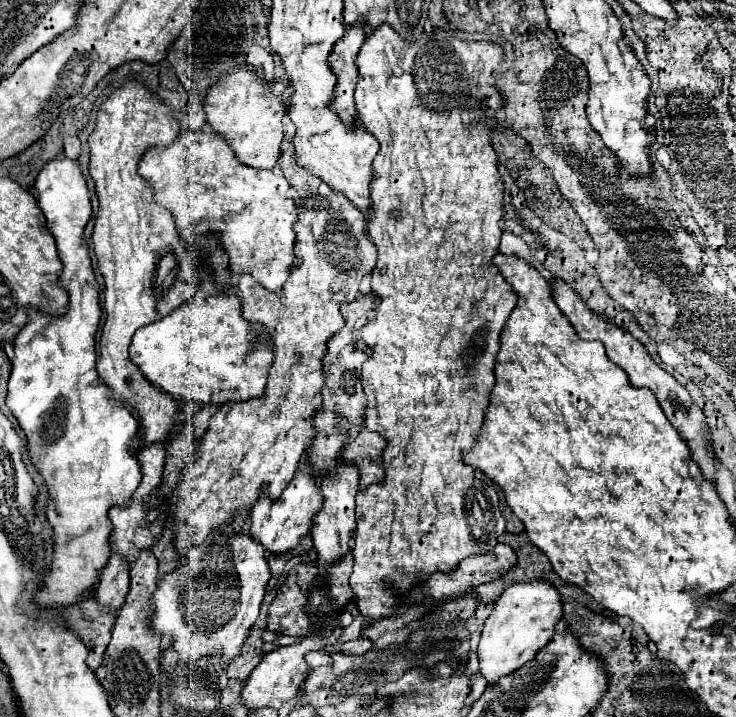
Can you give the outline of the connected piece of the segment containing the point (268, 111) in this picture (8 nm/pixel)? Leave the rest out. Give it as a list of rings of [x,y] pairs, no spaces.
[[[239,65],[233,73],[219,77],[205,95],[203,101],[205,115],[213,131],[225,135],[235,149],[239,161],[257,167],[257,169],[273,169],[279,159],[279,143],[283,139],[283,101],[275,99],[273,83],[255,73],[249,65]]]

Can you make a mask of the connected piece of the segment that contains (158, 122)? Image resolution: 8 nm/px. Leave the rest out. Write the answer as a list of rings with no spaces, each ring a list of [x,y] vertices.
[[[127,77],[97,111],[97,123],[89,135],[91,163],[89,173],[95,181],[99,197],[99,213],[93,229],[93,247],[99,259],[99,271],[105,279],[105,325],[101,335],[101,349],[97,373],[113,389],[115,397],[127,401],[129,409],[137,409],[141,425],[145,427],[143,439],[147,443],[163,441],[177,433],[181,411],[175,401],[155,389],[129,359],[129,345],[133,333],[149,323],[155,323],[185,301],[189,301],[199,283],[195,259],[187,253],[185,243],[179,239],[175,221],[169,209],[159,205],[147,179],[137,175],[137,163],[151,145],[169,145],[179,133],[179,119],[153,95],[145,81]]]

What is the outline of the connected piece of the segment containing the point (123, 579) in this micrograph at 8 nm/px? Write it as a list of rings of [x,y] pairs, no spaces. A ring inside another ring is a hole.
[[[113,551],[97,585],[97,601],[109,607],[113,613],[123,605],[127,589],[129,589],[129,563],[121,553]]]

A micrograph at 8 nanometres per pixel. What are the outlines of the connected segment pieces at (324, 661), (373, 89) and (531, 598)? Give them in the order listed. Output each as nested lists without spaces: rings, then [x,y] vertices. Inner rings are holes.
[[[311,651],[305,657],[309,667],[321,667],[321,665],[331,665],[331,657],[325,651]]]
[[[383,23],[367,35],[355,59],[359,69],[359,81],[355,87],[357,115],[359,121],[365,125],[365,129],[373,133],[381,143],[381,149],[373,161],[373,169],[375,169],[375,181],[371,183],[373,213],[369,215],[369,235],[379,249],[379,259],[375,271],[371,273],[371,289],[381,297],[381,301],[375,309],[375,317],[361,329],[361,339],[371,349],[371,357],[363,363],[361,385],[367,395],[365,427],[369,431],[377,431],[387,439],[387,447],[383,451],[385,481],[383,485],[371,485],[371,489],[363,489],[357,493],[357,529],[355,529],[355,547],[353,547],[355,567],[351,573],[355,603],[361,615],[367,617],[387,617],[399,605],[401,597],[395,597],[395,593],[389,591],[387,587],[389,577],[395,573],[393,569],[403,569],[407,573],[421,571],[423,575],[419,581],[423,581],[433,571],[451,571],[461,559],[473,553],[485,553],[493,549],[497,545],[497,537],[505,533],[505,519],[501,517],[495,489],[491,485],[485,485],[483,481],[475,481],[473,467],[465,465],[463,461],[463,453],[469,451],[471,445],[475,445],[475,439],[479,437],[479,431],[483,427],[483,417],[489,407],[489,395],[495,385],[493,367],[499,353],[499,335],[517,303],[515,291],[503,279],[499,269],[493,265],[493,255],[499,253],[499,241],[503,233],[501,219],[503,219],[503,197],[505,197],[505,185],[501,183],[499,169],[497,169],[497,153],[491,145],[493,127],[497,125],[499,111],[503,109],[503,95],[493,83],[493,73],[503,63],[503,57],[505,57],[503,45],[497,41],[429,37],[427,41],[411,43],[407,39],[401,39],[401,35],[391,25]]]
[[[533,579],[529,583],[509,585],[493,603],[493,611],[487,617],[481,633],[477,655],[483,677],[489,683],[495,683],[499,677],[509,675],[531,661],[531,657],[535,657],[535,653],[553,639],[561,617],[563,601],[559,591],[549,581]]]

